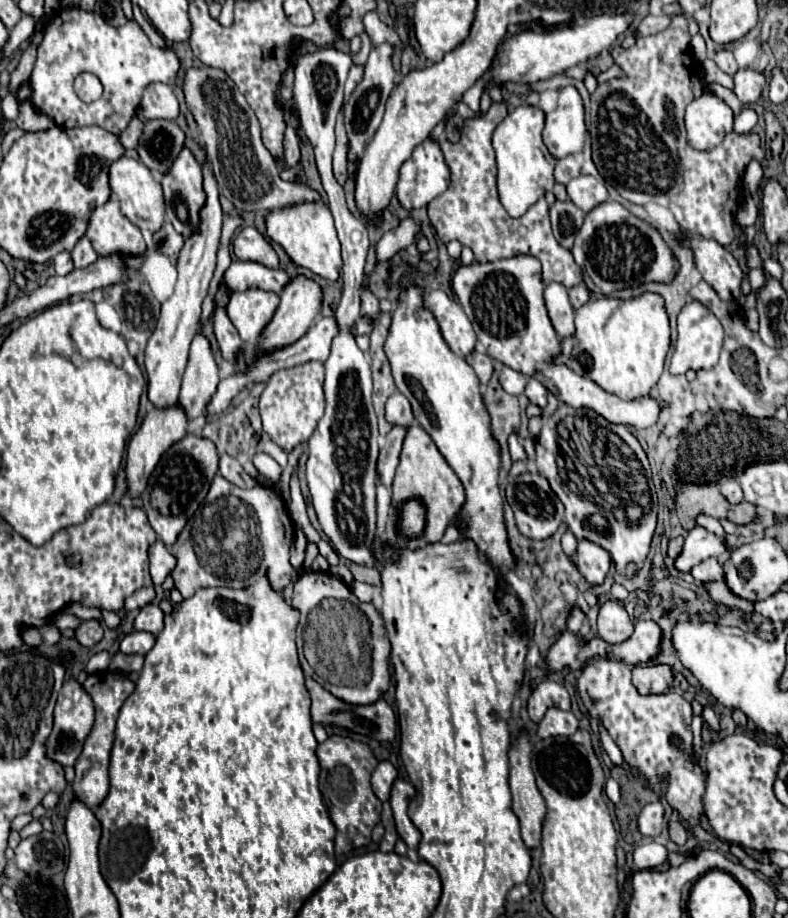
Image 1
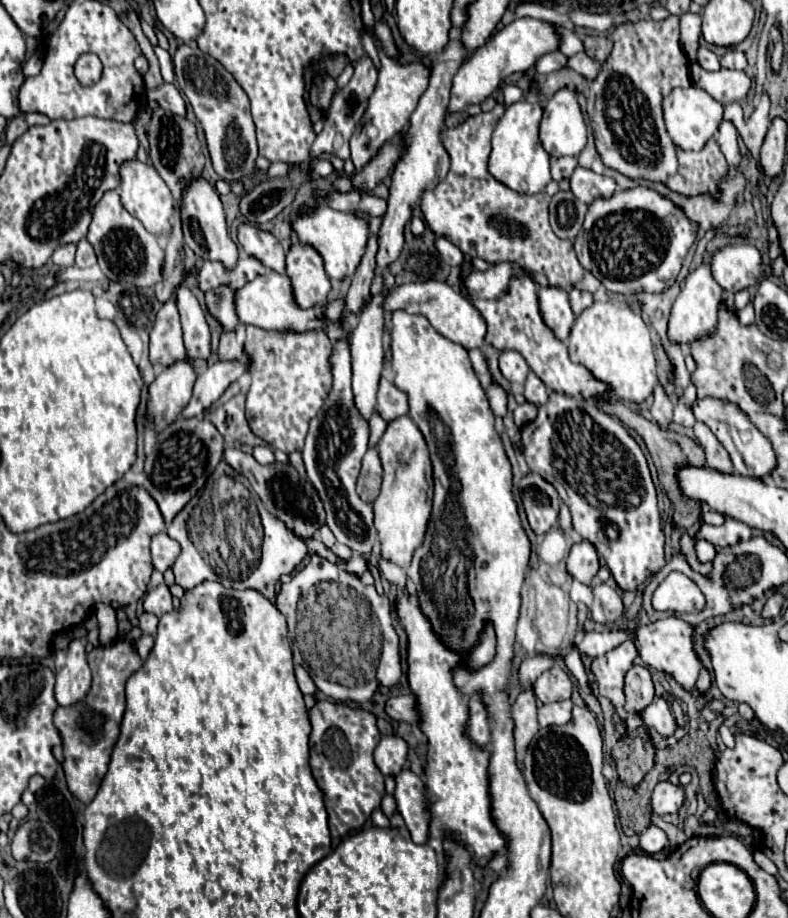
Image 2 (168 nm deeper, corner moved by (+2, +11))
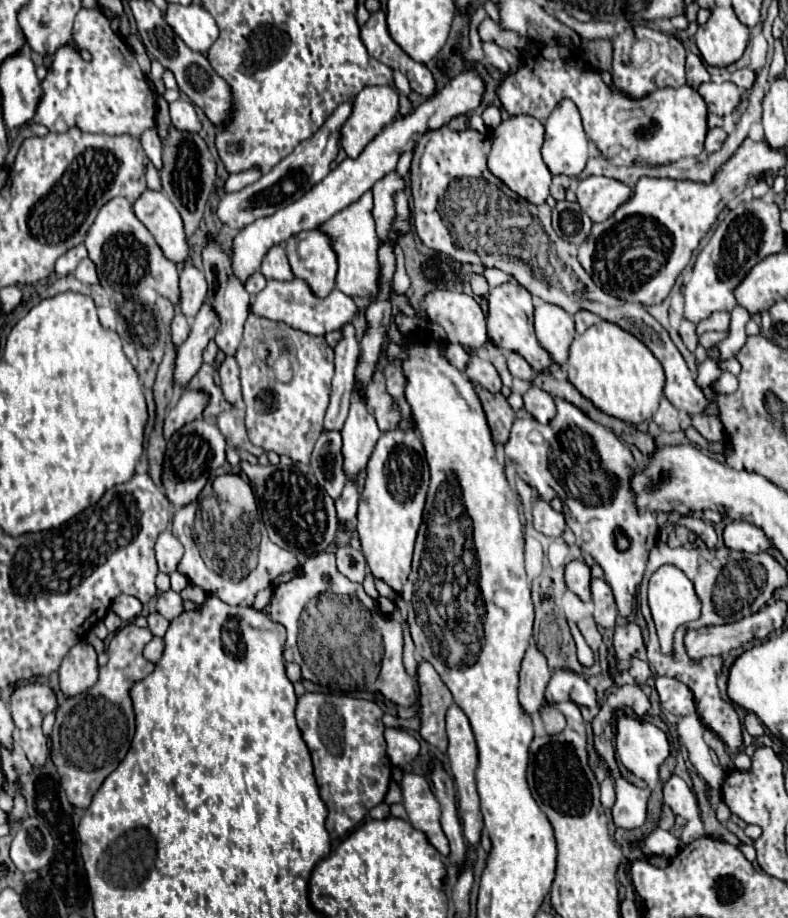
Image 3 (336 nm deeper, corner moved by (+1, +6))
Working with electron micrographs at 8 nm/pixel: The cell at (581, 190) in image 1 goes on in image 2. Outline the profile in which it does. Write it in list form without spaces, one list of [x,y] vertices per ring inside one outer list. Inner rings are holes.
[[[577,167],[573,171],[573,175],[571,175],[571,191],[573,191],[573,195],[579,201],[587,203],[587,205],[591,205],[599,197],[611,197],[615,193],[615,189],[617,189],[615,179],[593,173],[591,169]]]

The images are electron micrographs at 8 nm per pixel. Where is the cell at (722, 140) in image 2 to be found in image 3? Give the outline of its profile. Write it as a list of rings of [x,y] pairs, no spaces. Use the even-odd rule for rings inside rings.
[[[712,128],[706,136],[706,154],[712,154],[712,152],[718,152],[726,140],[726,132],[722,128]]]

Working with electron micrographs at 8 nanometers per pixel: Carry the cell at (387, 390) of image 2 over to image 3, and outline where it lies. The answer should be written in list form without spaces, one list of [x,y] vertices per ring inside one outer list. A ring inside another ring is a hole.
[[[382,368],[376,370],[372,382],[366,386],[366,406],[368,406],[370,414],[376,418],[378,428],[382,432],[398,428],[400,410],[398,410],[398,404],[394,402],[394,398],[386,390]]]

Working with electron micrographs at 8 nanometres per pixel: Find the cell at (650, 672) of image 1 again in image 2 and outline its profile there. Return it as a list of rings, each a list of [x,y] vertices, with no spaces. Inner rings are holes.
[[[633,665],[625,675],[625,709],[639,713],[653,701],[653,681],[645,667]]]

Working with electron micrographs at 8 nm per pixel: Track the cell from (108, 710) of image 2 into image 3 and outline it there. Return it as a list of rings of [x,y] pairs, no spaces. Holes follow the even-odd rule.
[[[126,624],[124,628],[120,628],[116,632],[116,636],[110,640],[108,664],[100,668],[98,682],[90,690],[68,698],[56,710],[56,724],[54,724],[54,730],[50,736],[50,740],[52,740],[50,758],[58,768],[60,782],[62,782],[62,788],[66,790],[68,800],[78,808],[90,806],[90,802],[92,802],[94,794],[98,792],[98,788],[102,786],[104,778],[122,762],[122,758],[126,756],[126,752],[130,748],[130,742],[134,736],[134,710],[132,710],[132,700],[128,696],[128,690],[134,682],[146,678],[146,674],[150,674],[154,670],[154,664],[150,664],[142,656],[142,648],[150,640],[152,640],[152,634],[146,628],[138,628],[136,624]]]

